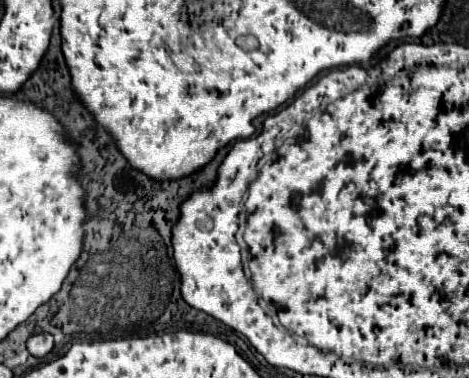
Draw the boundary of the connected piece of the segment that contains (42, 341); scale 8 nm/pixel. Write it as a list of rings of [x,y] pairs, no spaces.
[[[35,334],[27,338],[27,350],[31,356],[45,356],[53,348],[53,336],[51,334]]]

